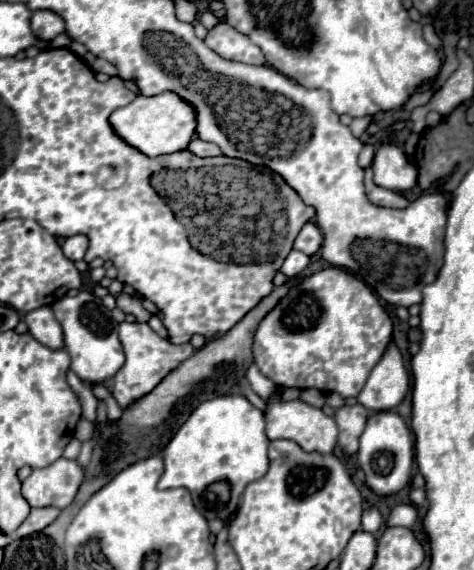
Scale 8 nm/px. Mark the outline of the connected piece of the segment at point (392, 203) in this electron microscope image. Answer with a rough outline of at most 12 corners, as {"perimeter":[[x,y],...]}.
{"perimeter":[[366,169],[366,195],[374,205],[406,209],[404,195],[374,185]]}

